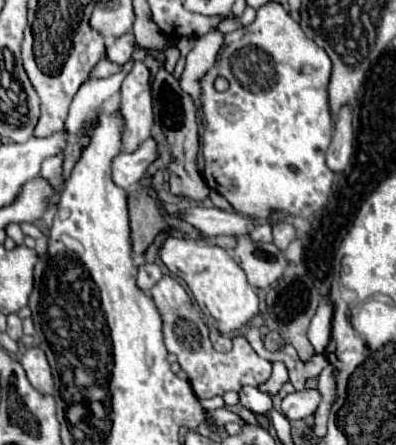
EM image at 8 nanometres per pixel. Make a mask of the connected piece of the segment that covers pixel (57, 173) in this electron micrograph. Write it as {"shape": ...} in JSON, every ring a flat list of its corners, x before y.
{"shape":[[57,155,57,157,49,157,43,161,43,167,41,167,41,175,53,185,57,187,61,183,61,163,63,163,63,157]]}

